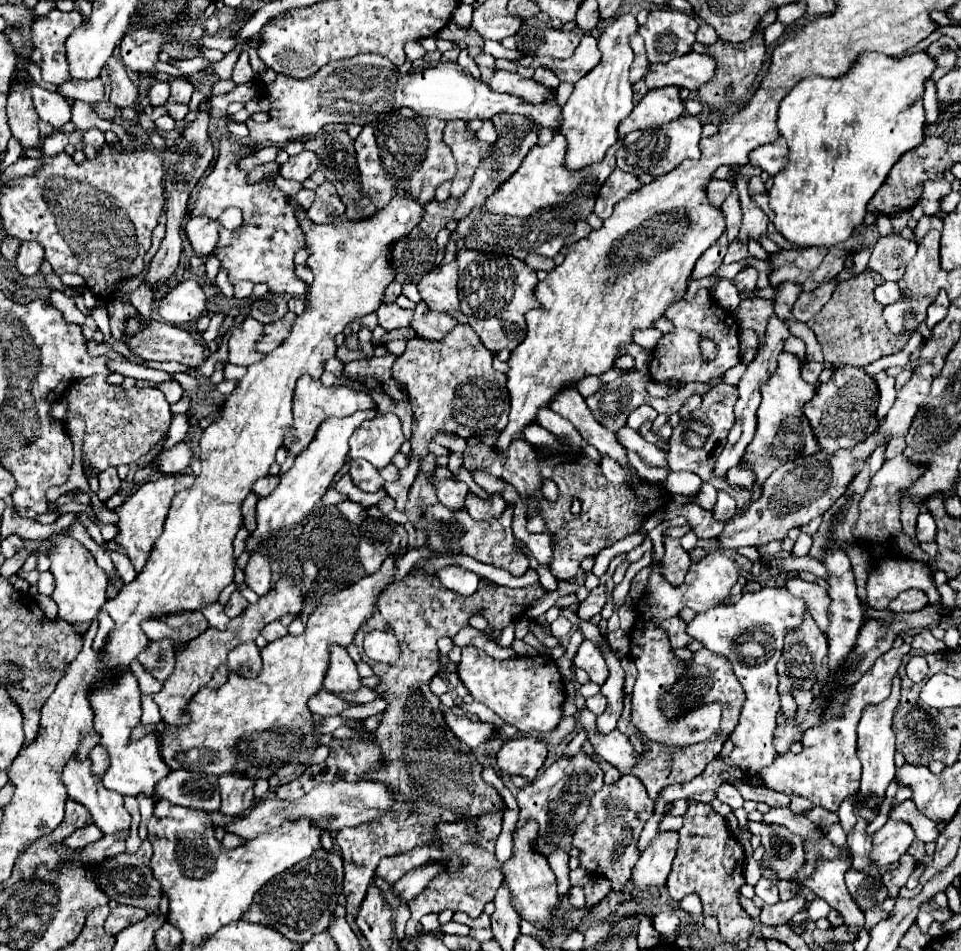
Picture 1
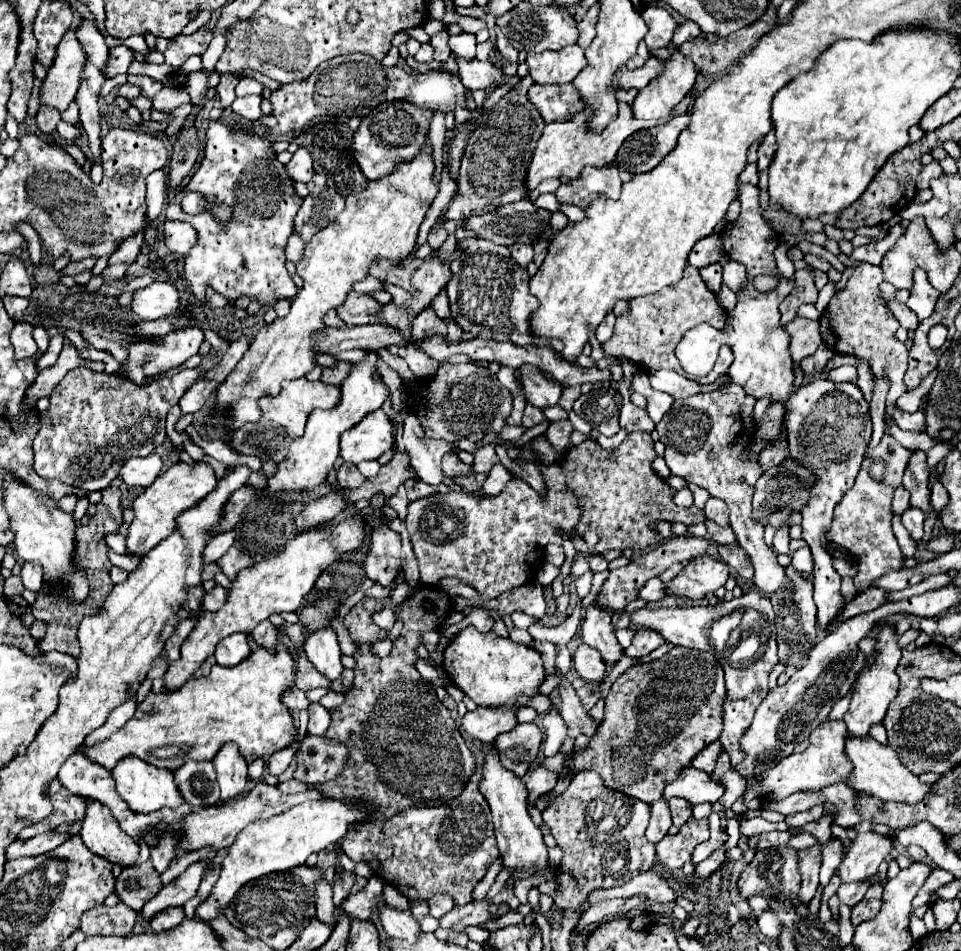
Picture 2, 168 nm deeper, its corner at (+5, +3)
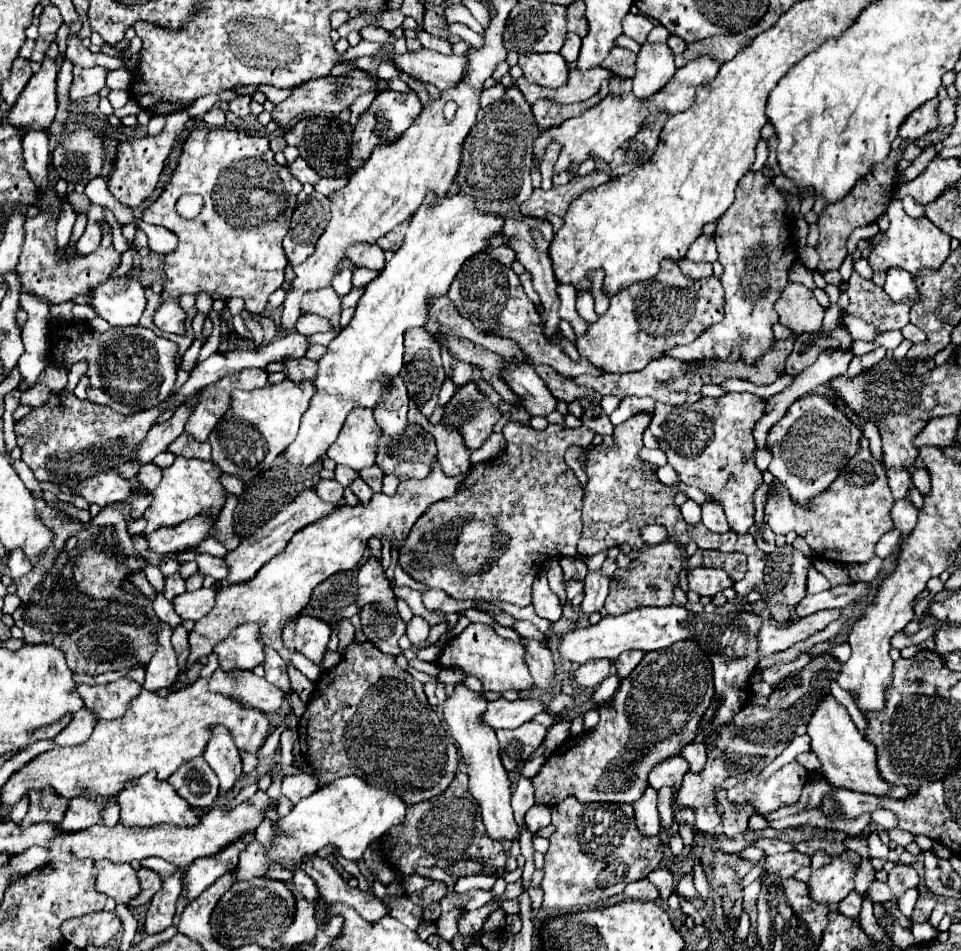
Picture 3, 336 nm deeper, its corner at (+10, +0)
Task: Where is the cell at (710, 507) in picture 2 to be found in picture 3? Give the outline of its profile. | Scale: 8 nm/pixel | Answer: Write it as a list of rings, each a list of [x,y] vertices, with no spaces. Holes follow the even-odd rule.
[[[711,501],[711,503],[703,505],[703,525],[715,533],[727,533],[729,531],[723,507],[719,503]]]

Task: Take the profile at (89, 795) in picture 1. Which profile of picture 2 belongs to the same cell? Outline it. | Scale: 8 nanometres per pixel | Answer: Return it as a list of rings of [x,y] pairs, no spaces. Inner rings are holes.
[[[94,800],[86,802],[86,818],[82,820],[80,830],[84,844],[112,864],[118,862],[122,866],[132,866],[138,860],[138,844],[134,842],[134,838],[122,832],[108,806]]]

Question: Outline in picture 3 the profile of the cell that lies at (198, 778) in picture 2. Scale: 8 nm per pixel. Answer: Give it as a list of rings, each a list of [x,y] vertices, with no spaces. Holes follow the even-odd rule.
[[[203,757],[183,763],[167,781],[195,811],[209,809],[219,795],[217,775]]]

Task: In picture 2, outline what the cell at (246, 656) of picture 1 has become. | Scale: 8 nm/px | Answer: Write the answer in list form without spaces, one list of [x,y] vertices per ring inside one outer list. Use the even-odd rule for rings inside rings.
[[[232,634],[232,636],[224,638],[214,652],[216,662],[220,666],[236,666],[248,654],[250,654],[250,646],[248,646],[248,640],[246,640],[246,634]]]

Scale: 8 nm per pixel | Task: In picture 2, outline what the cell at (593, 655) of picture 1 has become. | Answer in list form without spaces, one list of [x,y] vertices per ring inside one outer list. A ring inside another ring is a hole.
[[[580,644],[578,650],[576,650],[574,668],[580,674],[580,678],[586,680],[586,682],[596,682],[598,684],[606,676],[606,666],[604,666],[604,660],[602,660],[600,652],[586,646],[586,644]]]

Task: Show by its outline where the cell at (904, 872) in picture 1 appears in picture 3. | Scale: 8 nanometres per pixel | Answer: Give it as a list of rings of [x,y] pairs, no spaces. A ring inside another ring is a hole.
[[[851,891],[839,905],[837,905],[837,911],[845,917],[853,917],[857,919],[859,917],[859,911],[861,911],[861,895],[857,895],[855,891]]]

